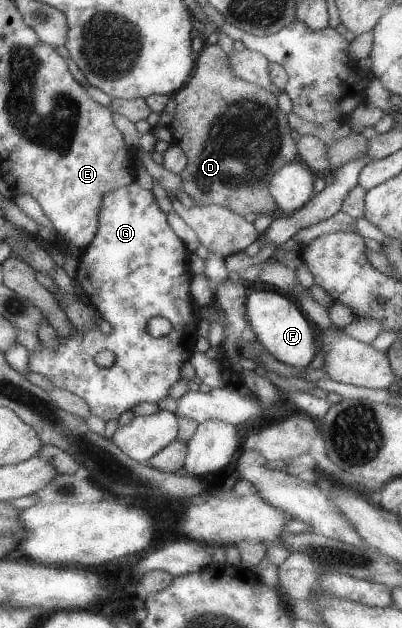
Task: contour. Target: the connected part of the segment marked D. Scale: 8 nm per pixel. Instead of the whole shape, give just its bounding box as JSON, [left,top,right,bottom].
[167,45,297,217]

